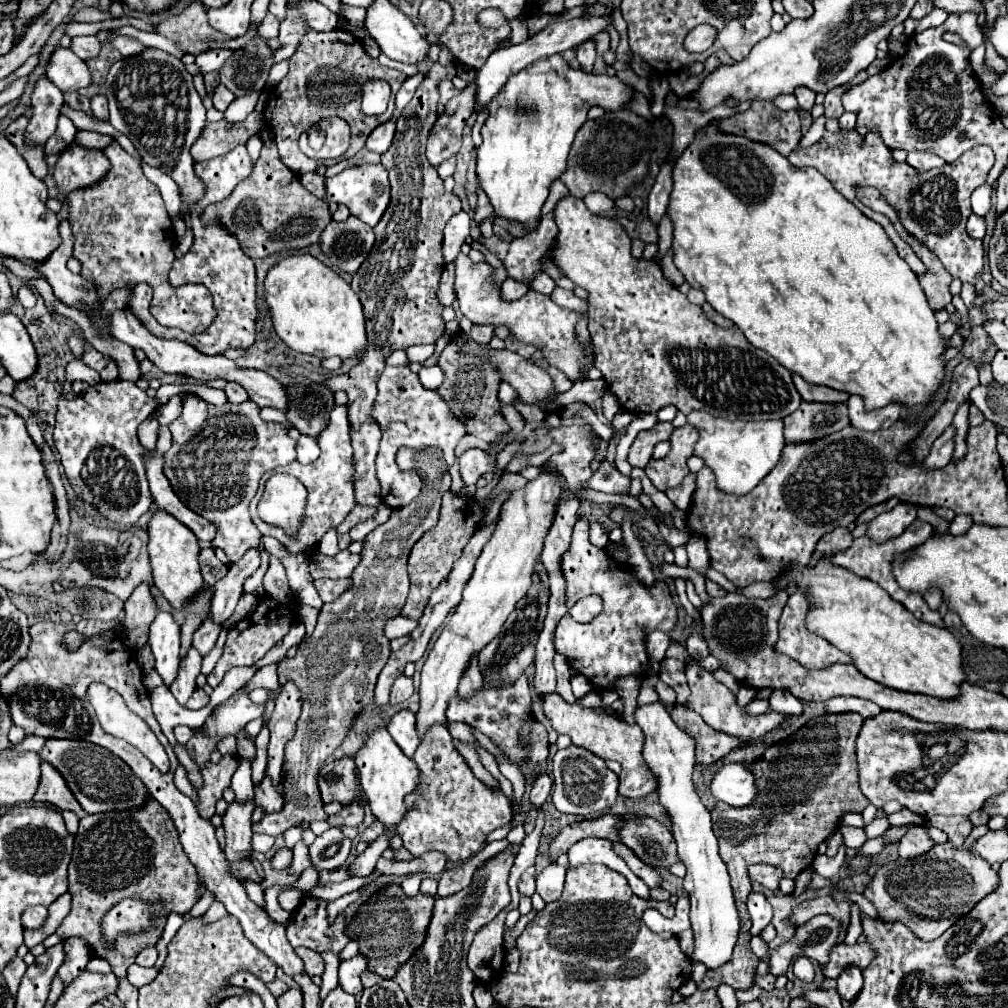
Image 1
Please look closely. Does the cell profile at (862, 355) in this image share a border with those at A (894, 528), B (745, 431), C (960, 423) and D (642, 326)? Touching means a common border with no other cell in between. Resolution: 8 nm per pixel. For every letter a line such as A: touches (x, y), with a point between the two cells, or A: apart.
A: apart
B: apart
C: apart
D: touches (762, 350)

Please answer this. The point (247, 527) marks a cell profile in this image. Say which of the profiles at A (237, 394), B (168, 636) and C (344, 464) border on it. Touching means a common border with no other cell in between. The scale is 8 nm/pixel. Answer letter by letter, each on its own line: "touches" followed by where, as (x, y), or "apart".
A: touches (236, 403)
B: apart
C: touches (256, 492)

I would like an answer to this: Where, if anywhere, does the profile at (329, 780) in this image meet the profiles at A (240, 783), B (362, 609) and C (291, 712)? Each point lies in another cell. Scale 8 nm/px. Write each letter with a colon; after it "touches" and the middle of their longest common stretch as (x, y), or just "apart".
A: apart
B: touches (318, 785)
C: apart

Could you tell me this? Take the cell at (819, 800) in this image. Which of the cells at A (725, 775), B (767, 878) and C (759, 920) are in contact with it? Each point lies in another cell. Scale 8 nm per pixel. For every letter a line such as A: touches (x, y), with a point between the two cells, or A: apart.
A: touches (756, 795)
B: touches (764, 862)
C: touches (748, 913)

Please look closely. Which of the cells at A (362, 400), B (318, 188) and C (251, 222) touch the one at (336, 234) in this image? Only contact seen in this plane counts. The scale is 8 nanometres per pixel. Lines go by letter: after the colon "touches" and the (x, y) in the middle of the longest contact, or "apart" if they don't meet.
A: touches (369, 252)
B: apart
C: touches (323, 230)

